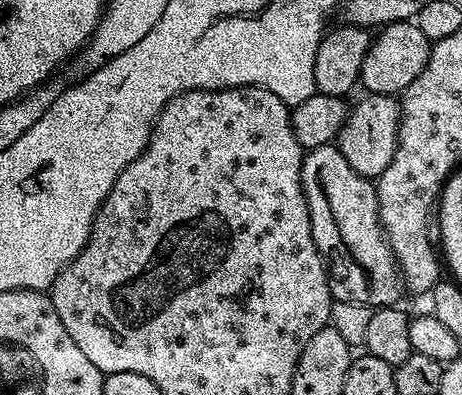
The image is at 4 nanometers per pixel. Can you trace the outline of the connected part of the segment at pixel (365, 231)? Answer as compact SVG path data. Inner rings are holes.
M340 145L308 151L301 160L301 187L307 200L311 232L325 260L329 291L339 302L358 302L370 308L397 306L403 279L393 249L381 226L377 187L347 160Z

